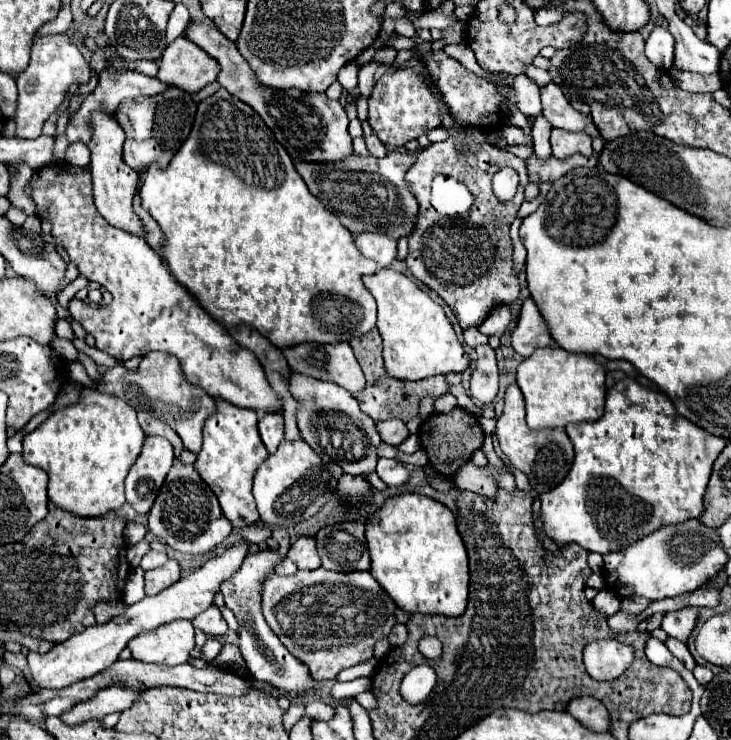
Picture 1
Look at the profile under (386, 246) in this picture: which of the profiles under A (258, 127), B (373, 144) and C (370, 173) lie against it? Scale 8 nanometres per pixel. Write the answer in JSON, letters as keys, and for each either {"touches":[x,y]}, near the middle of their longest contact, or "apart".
{"A":{"touches":[363,254]},"B":"apart","C":{"touches":[377,232]}}

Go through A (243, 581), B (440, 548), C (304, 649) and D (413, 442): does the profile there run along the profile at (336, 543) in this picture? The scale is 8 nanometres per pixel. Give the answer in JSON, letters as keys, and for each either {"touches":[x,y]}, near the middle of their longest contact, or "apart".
{"A":"apart","B":{"touches":[367,545]},"C":{"touches":[343,571]},"D":"apart"}

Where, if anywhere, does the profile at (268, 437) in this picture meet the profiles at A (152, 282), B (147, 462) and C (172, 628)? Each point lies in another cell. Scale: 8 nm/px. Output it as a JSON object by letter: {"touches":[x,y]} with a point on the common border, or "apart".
{"A":{"touches":[268,412]},"B":"apart","C":"apart"}

